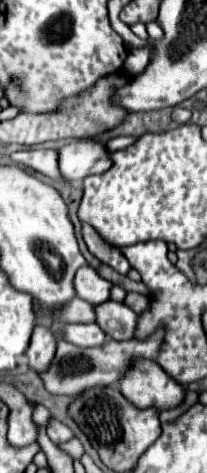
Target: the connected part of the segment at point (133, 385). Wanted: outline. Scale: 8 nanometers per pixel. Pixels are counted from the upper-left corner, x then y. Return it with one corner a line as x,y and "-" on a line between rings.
135,362
135,370
123,378
121,394
137,408
171,410
185,400
185,388
157,362

